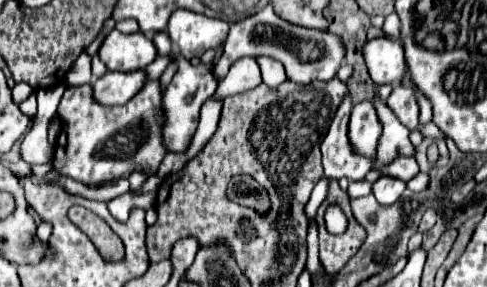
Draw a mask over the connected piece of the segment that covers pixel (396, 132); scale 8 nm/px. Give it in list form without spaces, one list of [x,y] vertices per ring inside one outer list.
[[[376,95],[374,97],[374,109],[378,113],[378,119],[384,127],[384,133],[378,143],[378,161],[390,163],[398,155],[414,155],[414,147],[408,139],[410,129],[406,129],[392,113],[392,109]]]

